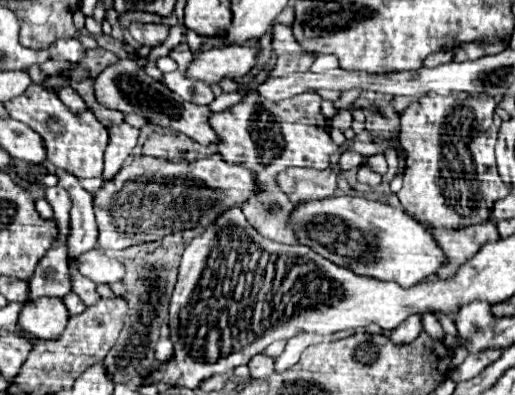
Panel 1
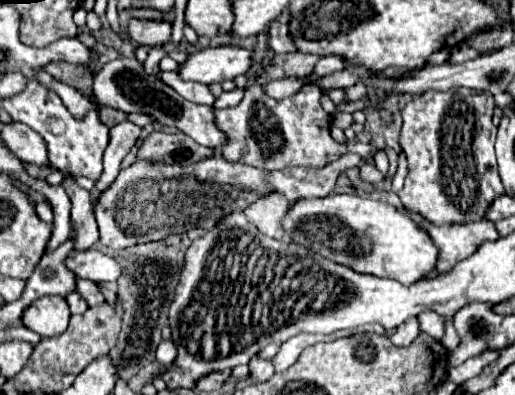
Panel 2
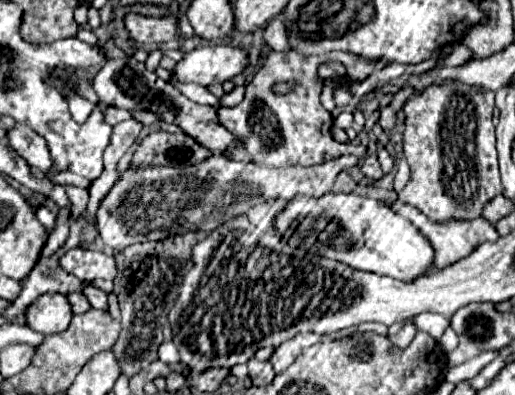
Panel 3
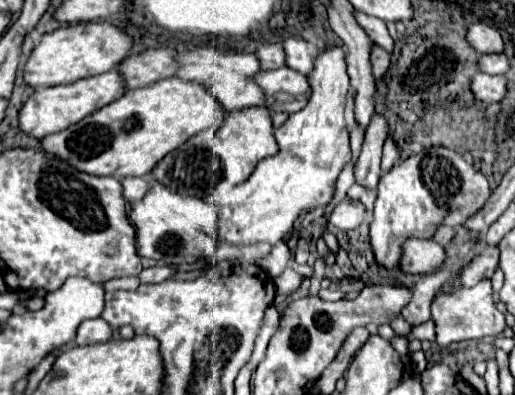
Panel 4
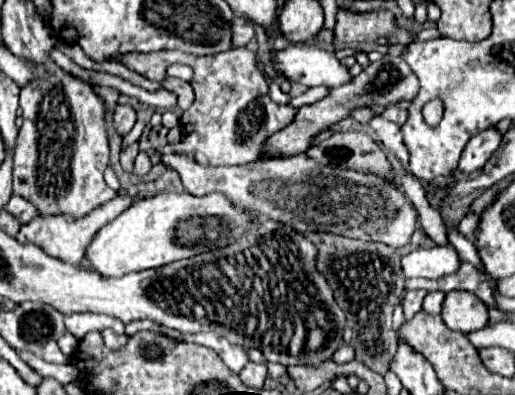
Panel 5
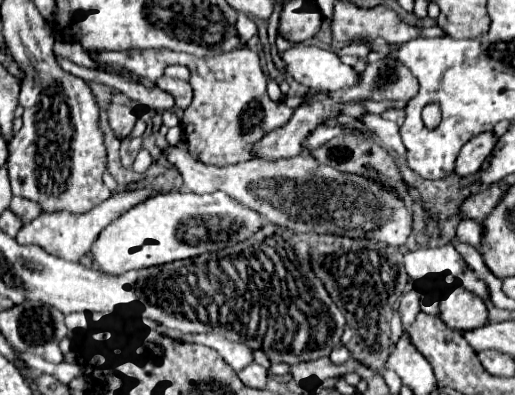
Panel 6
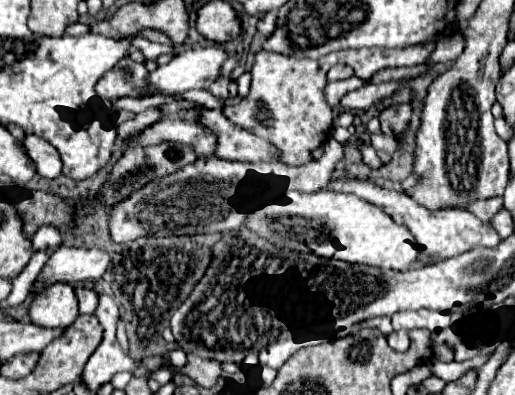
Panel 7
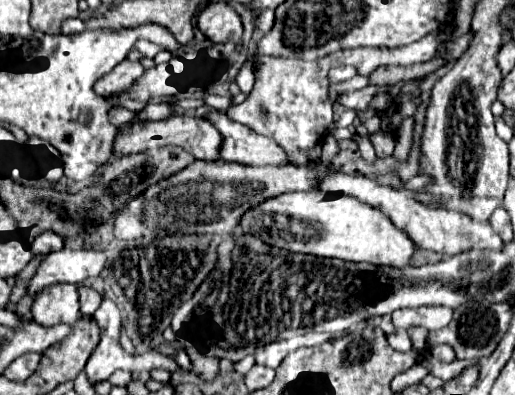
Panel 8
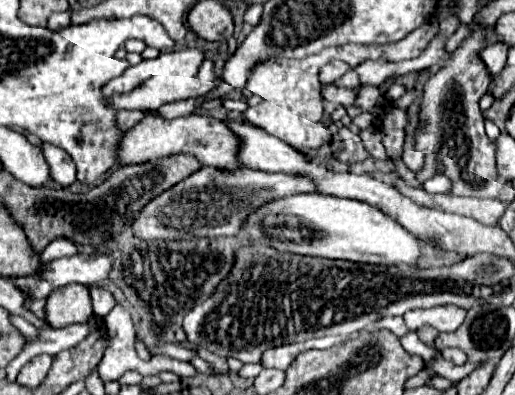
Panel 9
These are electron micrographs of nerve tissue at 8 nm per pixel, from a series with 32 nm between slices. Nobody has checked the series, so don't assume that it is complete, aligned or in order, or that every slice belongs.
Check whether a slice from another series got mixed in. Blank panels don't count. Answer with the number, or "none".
4

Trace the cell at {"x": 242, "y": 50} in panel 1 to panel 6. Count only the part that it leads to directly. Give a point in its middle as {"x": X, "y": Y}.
{"x": 319, "y": 70}

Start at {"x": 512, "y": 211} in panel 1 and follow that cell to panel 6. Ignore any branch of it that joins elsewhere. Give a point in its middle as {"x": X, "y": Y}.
{"x": 25, "y": 209}

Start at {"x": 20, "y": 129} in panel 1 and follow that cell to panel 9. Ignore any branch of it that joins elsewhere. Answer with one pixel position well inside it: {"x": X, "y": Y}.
{"x": 63, "y": 171}

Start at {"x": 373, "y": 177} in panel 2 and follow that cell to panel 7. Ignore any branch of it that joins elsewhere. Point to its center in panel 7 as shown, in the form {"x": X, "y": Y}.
{"x": 368, "y": 153}

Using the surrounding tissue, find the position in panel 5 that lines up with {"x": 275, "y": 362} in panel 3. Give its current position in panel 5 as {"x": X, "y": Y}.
{"x": 239, "y": 362}

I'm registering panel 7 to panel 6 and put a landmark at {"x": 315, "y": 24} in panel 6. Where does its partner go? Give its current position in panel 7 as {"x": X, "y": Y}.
{"x": 199, "y": 24}

